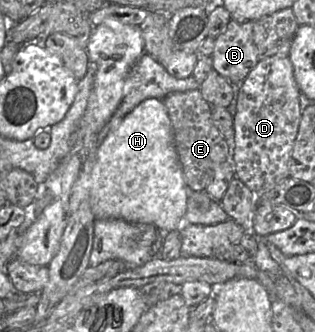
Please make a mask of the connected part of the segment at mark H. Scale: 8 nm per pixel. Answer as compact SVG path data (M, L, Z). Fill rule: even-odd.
M147 98L129 112L120 124L111 130L100 144L95 155L82 160L67 205L67 217L81 202L89 199L92 212L98 219L122 219L129 223L151 224L164 235L179 230L187 209L188 185L174 144L171 121L162 99Z

